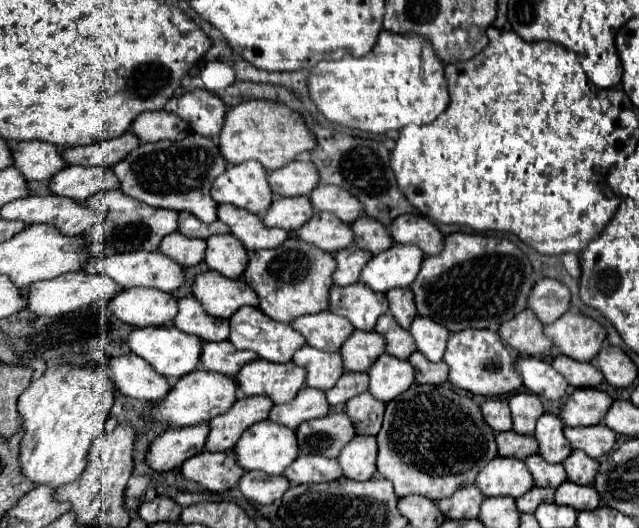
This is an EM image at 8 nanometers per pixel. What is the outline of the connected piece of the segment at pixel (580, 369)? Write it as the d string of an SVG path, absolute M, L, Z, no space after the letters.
M556 356L552 360L552 368L556 372L560 372L570 386L574 388L596 388L602 382L602 376L598 372L598 368L594 368L592 364L582 364L576 360L568 360L568 356Z

